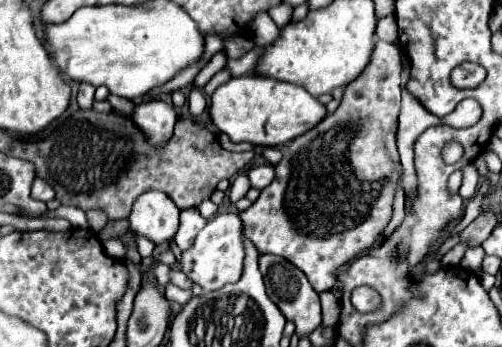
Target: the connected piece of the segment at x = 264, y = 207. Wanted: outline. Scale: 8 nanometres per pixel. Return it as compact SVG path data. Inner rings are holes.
M377 41L377 43L375 43L375 49L373 49L373 53L371 53L371 61L369 61L367 69L365 69L351 85L347 85L347 89L345 89L345 93L343 93L343 99L341 99L341 105L337 107L337 111L331 113L331 115L327 115L327 117L325 117L319 125L315 125L311 131L307 131L305 135L293 139L291 143L287 143L287 145L283 147L283 157L281 157L281 161L275 165L275 181L261 191L259 199L257 199L247 211L239 213L241 219L243 219L243 225L245 225L245 235L253 241L253 245L255 245L257 251L259 251L259 255L269 253L269 255L285 257L287 261L291 261L295 267L299 267L299 269L307 275L307 279L311 281L311 285L313 285L313 289L315 289L317 293L327 291L327 289L331 289L331 287L335 285L335 281L337 281L337 271L339 271L345 263L353 261L355 257L359 257L359 255L363 255L363 253L367 253L369 249L373 249L373 247L379 243L381 233L385 231L385 227L389 225L389 221L391 221L391 217L393 217L393 199L395 199L395 191L397 191L397 187L399 187L401 173L403 173L401 159L399 159L399 151L397 151L397 143L395 143L395 135L397 135L397 115L399 115L399 101L401 101L401 87L399 87L399 83L401 83L401 79L399 79L399 75L401 75L401 63L403 63L403 59L401 59L401 49L399 49L399 47L395 47L393 43Z

